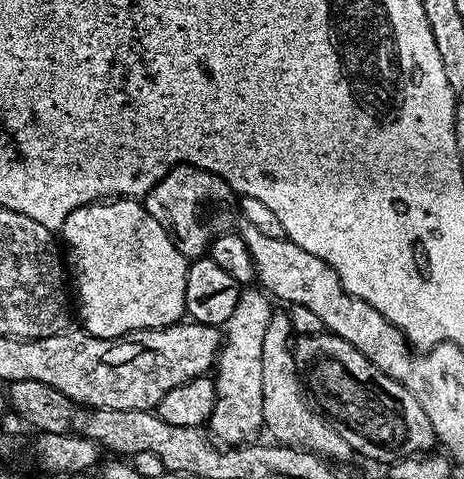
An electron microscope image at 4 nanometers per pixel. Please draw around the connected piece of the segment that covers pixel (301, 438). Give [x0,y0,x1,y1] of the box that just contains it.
[261,309,352,461]

